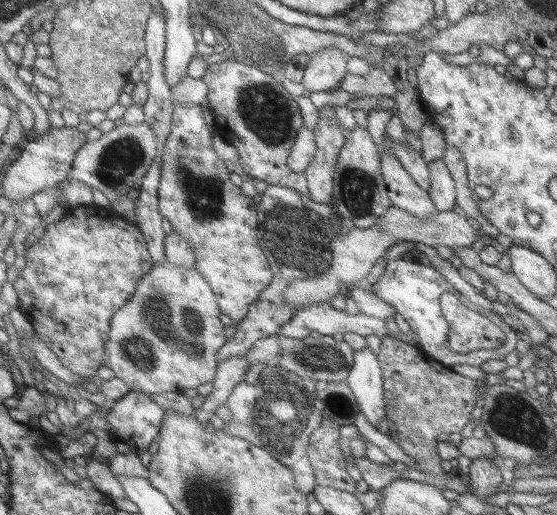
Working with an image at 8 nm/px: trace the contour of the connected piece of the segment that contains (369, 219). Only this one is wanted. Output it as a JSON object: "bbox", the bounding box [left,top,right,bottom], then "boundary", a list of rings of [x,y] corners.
{"bbox":[331,125,391,229],"boundary":[[[356,125],[340,150],[333,171],[331,205],[340,218],[352,220],[354,226],[361,229],[372,227],[391,205],[388,189],[381,176],[380,152],[367,128]]]}

